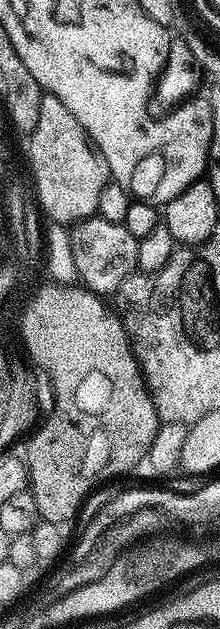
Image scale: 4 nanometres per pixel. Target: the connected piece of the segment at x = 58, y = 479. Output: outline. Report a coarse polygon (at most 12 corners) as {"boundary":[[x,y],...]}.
{"boundary":[[60,286],[23,348],[55,405],[30,433],[39,519],[71,524],[161,421],[104,297]]}

